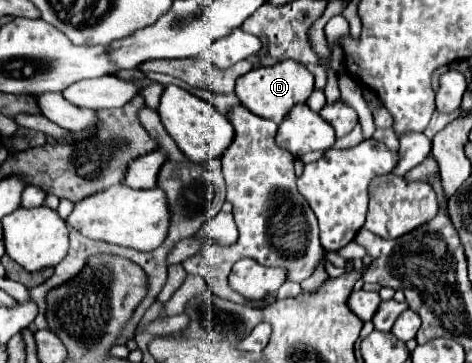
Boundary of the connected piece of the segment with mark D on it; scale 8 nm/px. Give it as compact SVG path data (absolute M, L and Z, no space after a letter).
M282 60L274 66L260 66L252 68L248 74L238 78L236 82L236 96L240 98L240 104L246 106L250 112L272 118L272 122L282 122L282 118L290 112L290 108L298 102L306 102L308 96L314 90L314 76L308 72L306 66L294 62L294 60Z

